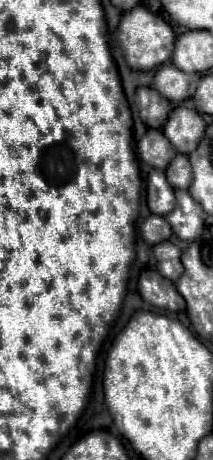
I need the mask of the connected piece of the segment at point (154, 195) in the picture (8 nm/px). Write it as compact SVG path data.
M151 170L147 178L147 204L153 214L169 214L175 206L173 186L169 186L163 170Z

